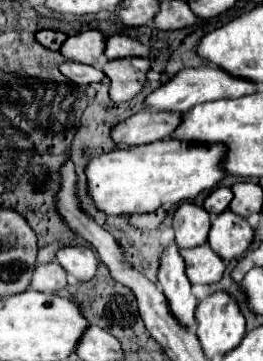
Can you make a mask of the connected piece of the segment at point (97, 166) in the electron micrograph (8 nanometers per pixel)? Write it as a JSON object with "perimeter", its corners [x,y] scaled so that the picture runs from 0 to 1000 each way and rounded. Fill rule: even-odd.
{"perimeter":[[[673,385],[430,413],[331,452],[331,535],[361,573],[407,596],[582,590],[620,568],[673,568],[703,551],[749,546],[779,524],[810,524],[856,490],[825,474],[840,418],[856,418],[856,407],[703,407],[703,396],[673,396]]]}

